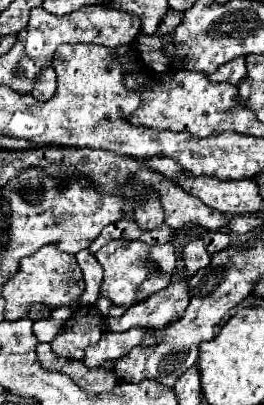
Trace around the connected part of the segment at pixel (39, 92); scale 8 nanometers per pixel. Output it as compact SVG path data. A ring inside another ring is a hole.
M43 68L41 74L37 76L37 82L35 82L35 88L33 88L31 96L37 98L37 100L49 100L55 94L55 86L57 86L55 70L53 68Z

